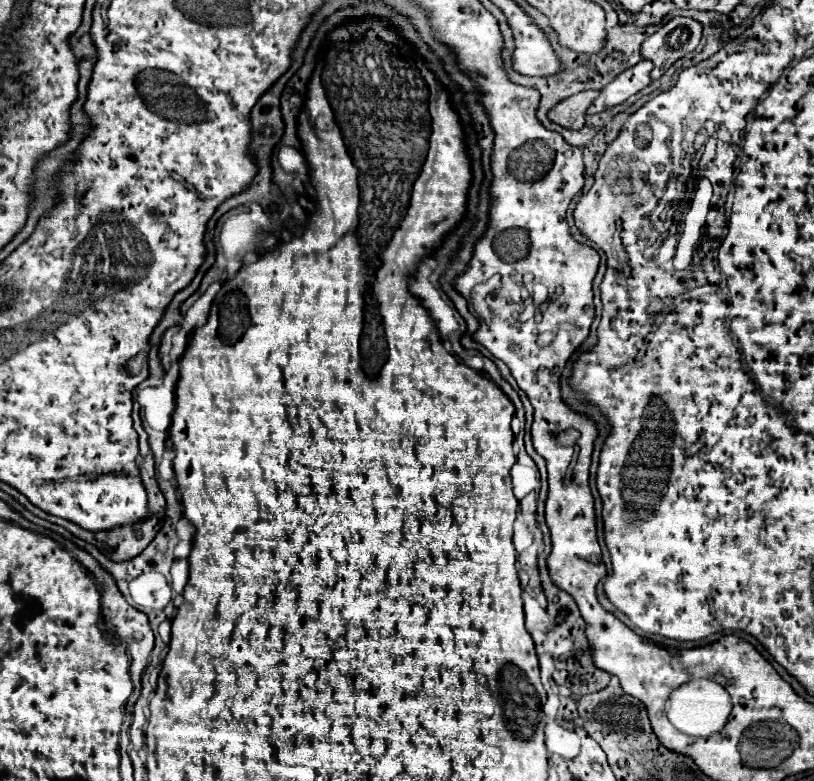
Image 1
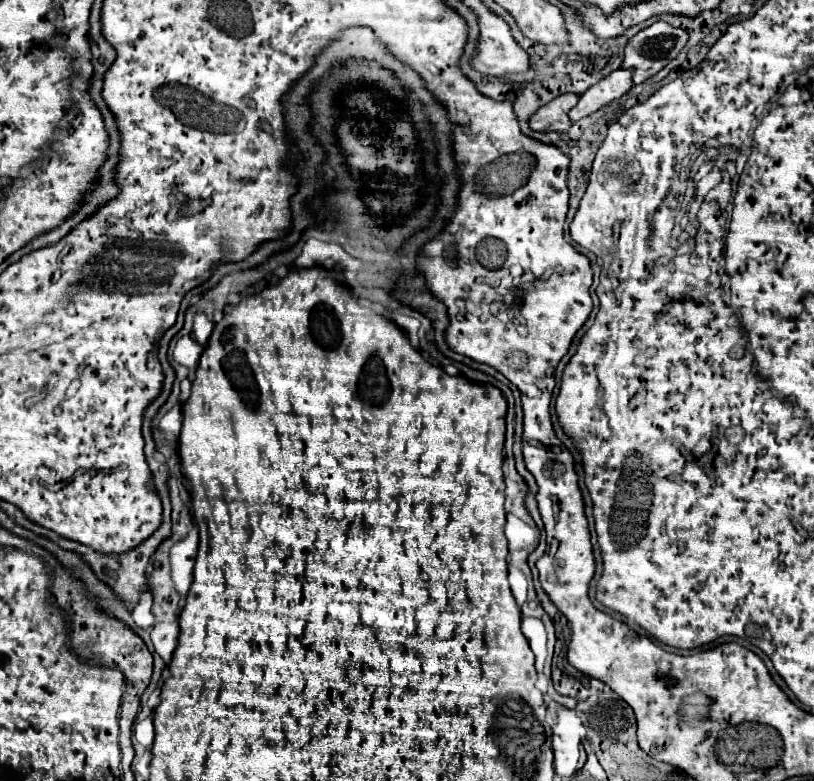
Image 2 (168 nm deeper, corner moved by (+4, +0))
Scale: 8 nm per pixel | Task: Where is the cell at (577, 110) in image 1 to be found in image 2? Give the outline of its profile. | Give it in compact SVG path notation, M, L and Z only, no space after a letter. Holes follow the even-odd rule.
M578 94L558 96L530 118L530 128L538 132L568 132L572 126L568 112L572 110L572 106L576 106L576 102Z

